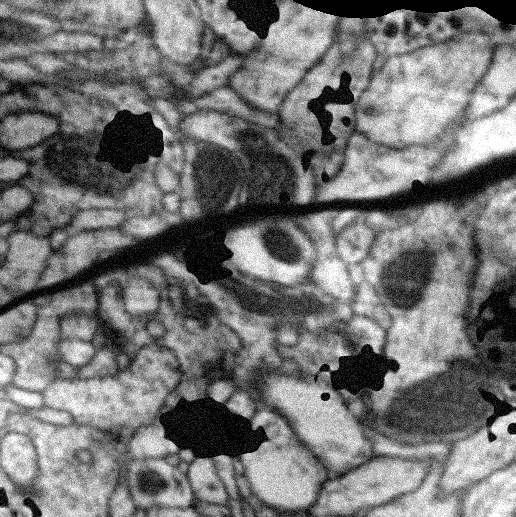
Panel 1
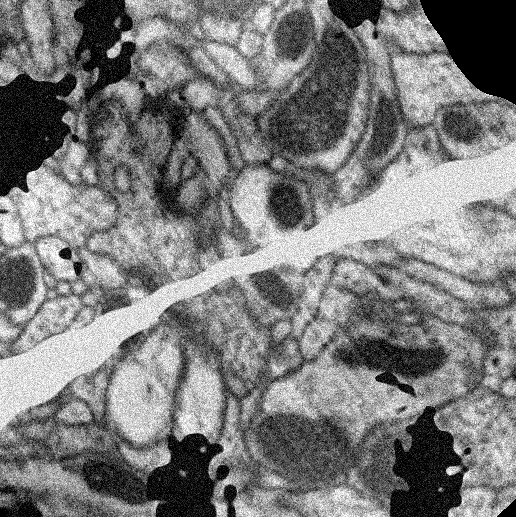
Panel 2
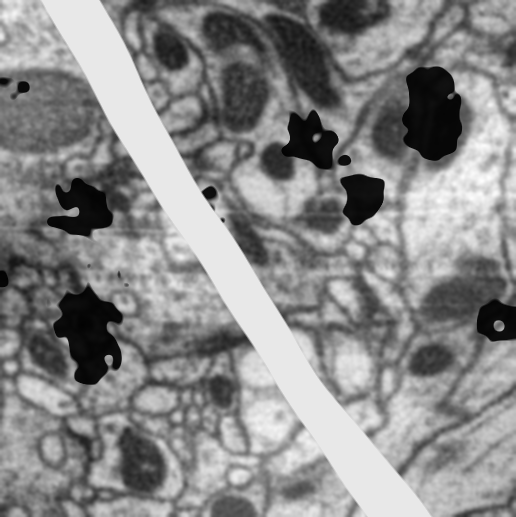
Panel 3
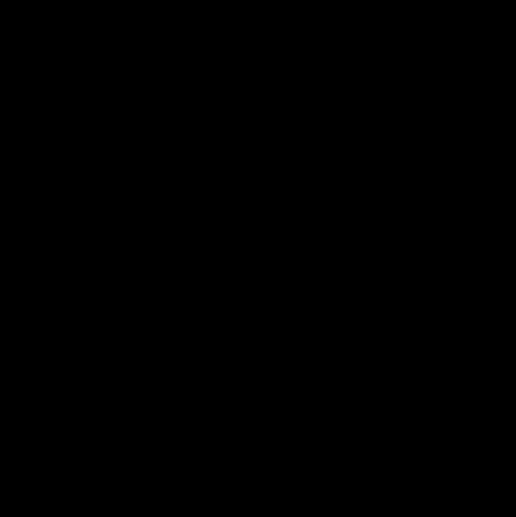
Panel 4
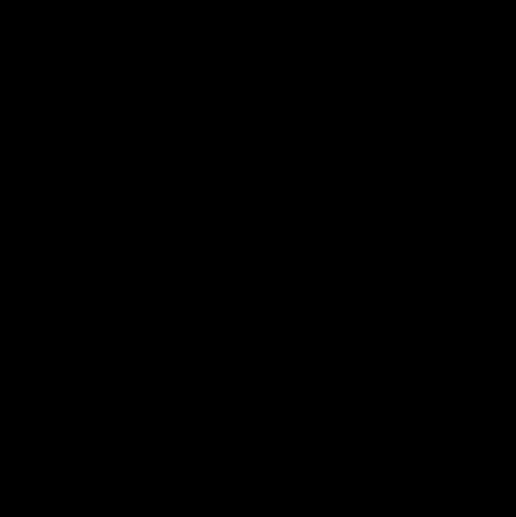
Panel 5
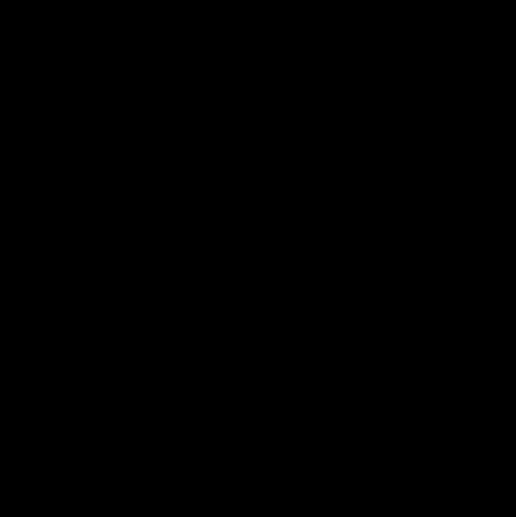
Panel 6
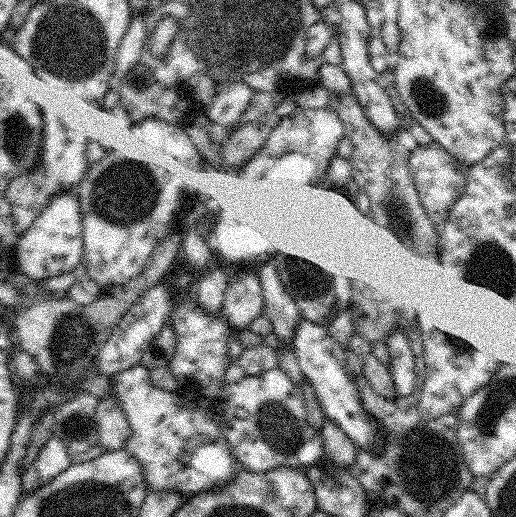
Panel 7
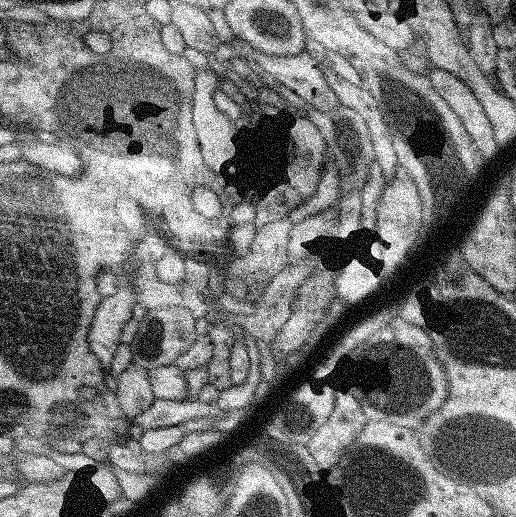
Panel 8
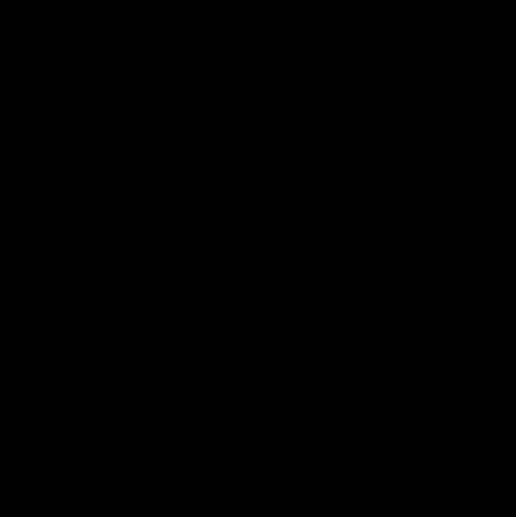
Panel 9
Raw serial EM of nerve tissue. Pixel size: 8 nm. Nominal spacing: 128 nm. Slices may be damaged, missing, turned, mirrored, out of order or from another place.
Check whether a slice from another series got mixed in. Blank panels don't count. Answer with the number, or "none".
7

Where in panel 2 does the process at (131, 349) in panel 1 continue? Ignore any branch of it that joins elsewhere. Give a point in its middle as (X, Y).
(149, 241)

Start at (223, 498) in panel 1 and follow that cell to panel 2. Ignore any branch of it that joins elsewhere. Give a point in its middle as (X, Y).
(55, 318)

